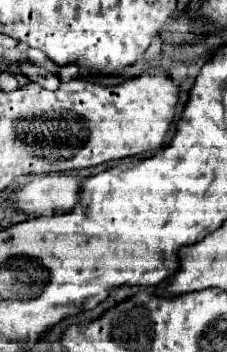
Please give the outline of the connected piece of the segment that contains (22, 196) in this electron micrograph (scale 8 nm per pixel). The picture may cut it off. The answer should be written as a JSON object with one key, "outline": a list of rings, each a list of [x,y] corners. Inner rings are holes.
{"outline":[[[37,175],[17,193],[17,207],[29,215],[59,215],[79,203],[83,179],[77,175]]]}

